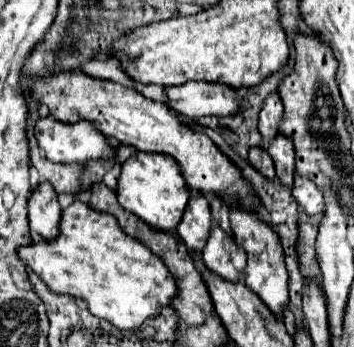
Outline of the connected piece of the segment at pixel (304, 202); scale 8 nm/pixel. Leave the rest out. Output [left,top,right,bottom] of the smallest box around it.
[291,173,325,215]

